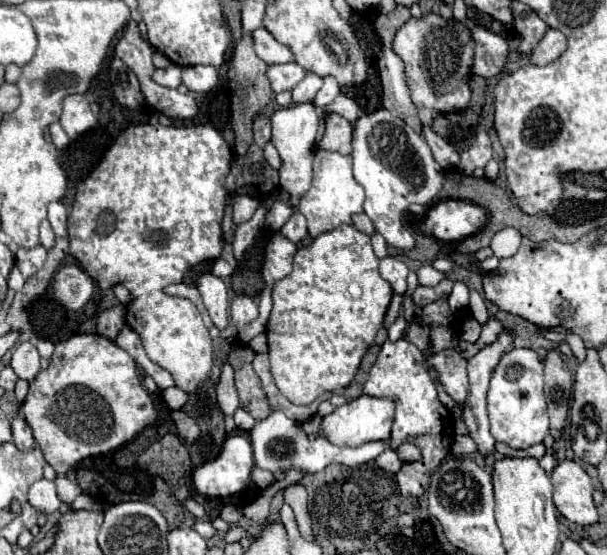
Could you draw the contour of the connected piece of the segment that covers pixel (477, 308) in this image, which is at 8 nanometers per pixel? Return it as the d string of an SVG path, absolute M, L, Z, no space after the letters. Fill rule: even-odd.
M470 290L470 309L473 317L479 321L481 325L484 325L489 320L489 313L484 302L484 297L476 290Z

